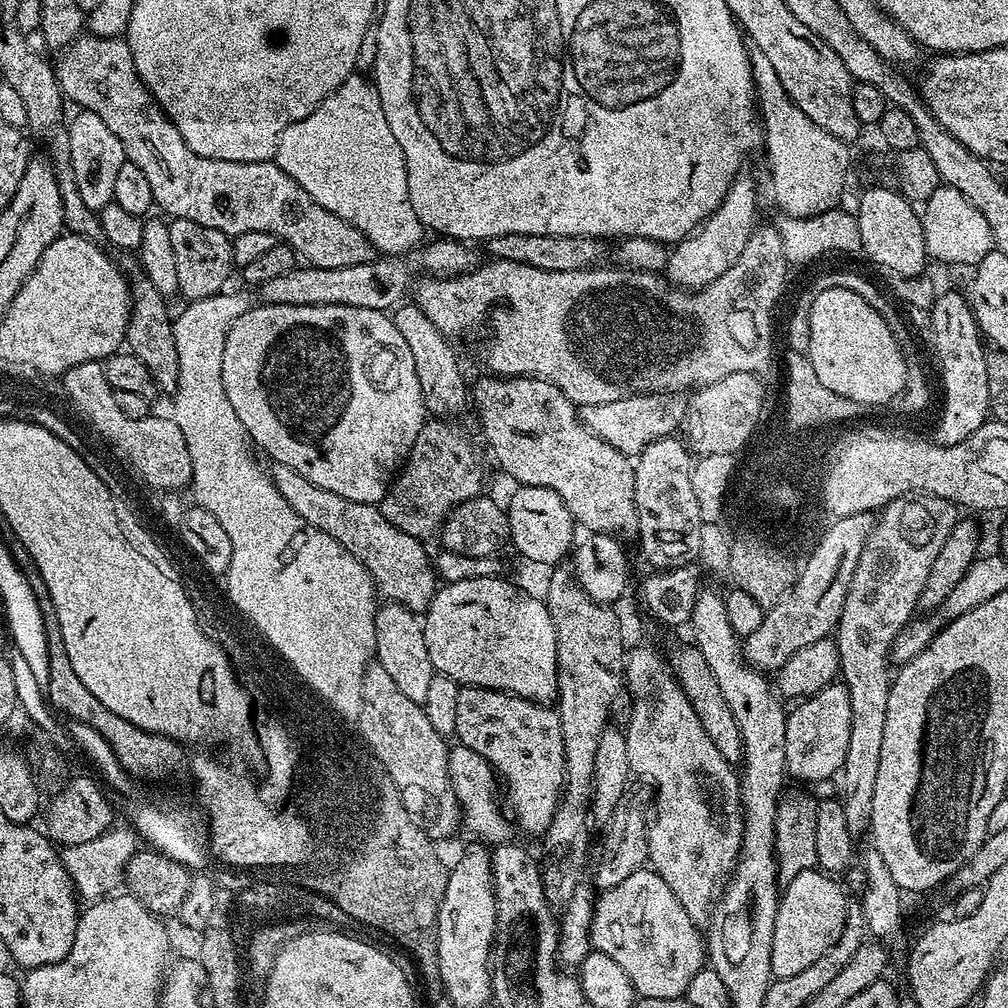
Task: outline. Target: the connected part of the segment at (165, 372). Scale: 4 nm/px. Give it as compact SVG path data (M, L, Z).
M143 274L137 275L137 280L133 279L130 284L132 293L132 309L128 315L128 334L126 337L127 351L132 352L146 365L146 370L154 378L157 389L161 393L175 393L178 386L178 346L174 346L173 313L168 313L169 301L161 296L154 288L154 283L150 282Z

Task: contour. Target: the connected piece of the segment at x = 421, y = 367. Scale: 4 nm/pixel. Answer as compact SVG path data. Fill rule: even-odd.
M404 302L399 305L391 313L392 321L396 324L398 334L402 334L402 338L406 342L406 346L410 346L410 355L414 358L414 370L418 370L418 386L422 390L422 402L424 403L425 413L431 414L436 418L451 417L451 412L456 412L465 403L470 400L470 384L464 381L464 372L460 369L460 360L456 357L456 352L451 348L449 337L444 336L438 330L438 326L434 326L434 322L430 322L430 318L426 318L426 314L414 302Z

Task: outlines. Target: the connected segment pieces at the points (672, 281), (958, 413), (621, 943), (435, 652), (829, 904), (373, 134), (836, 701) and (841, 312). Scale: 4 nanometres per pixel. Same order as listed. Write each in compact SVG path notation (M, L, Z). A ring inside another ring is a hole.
M741 175L724 196L724 200L708 219L669 251L666 279L669 285L683 286L689 290L704 288L714 278L722 278L738 254L748 248L752 233L757 231L756 224L756 184L750 177Z
M941 291L927 313L932 323L932 344L936 347L936 360L940 363L940 380L944 383L944 409L936 424L934 439L942 446L958 446L974 430L990 419L990 386L988 385L988 358L984 352L986 341L976 324L976 316L967 295Z
M648 866L597 895L592 946L626 970L637 997L681 998L694 974L706 964L706 940L701 929L686 914L686 906L678 902L678 894Z
M500 576L466 578L466 582L444 584L423 613L422 623L426 650L430 654L433 673L449 676L460 686L493 688L511 692L524 700L552 702L556 700L556 635L547 603L524 593L511 579Z
M816 868L802 870L798 878L787 881L774 918L774 942L770 950L770 966L775 979L799 974L813 965L842 935L846 924L849 897L835 884L831 875Z
M360 75L348 76L346 82L342 82L342 86L330 93L306 118L288 124L280 135L274 160L283 171L292 168L292 176L300 183L302 190L306 190L306 194L310 194L318 206L353 224L368 238L373 249L380 244L408 244L415 248L425 239L426 229L418 214L414 214L414 206L408 197L402 146L398 146L398 141L394 139L390 125L386 122L386 114L382 114L382 102L378 98L375 83L369 77L367 80ZM348 96L352 96L352 104L364 104L364 112L368 112L368 128L356 128L356 124L352 124L352 128L344 128L340 120L336 120L336 124L332 124L332 120L324 120L324 116L332 116L332 108L328 108L328 104L340 104L340 100L348 100Z
M833 682L812 696L801 699L796 709L787 713L786 772L793 781L813 786L819 780L828 780L843 769L850 744L850 694L843 683Z
M828 289L813 298L810 310L810 346L807 358L814 366L814 374L818 374L818 382L826 386L826 390L834 390L844 399L853 400L859 406L865 404L888 404L897 399L904 390L906 382L906 362L904 351L894 338L892 327L866 302L854 294L853 290Z

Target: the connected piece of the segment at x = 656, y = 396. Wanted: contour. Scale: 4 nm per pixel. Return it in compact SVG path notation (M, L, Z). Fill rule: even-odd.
M643 392L641 396L618 398L618 402L581 404L578 411L580 420L602 442L614 446L624 456L635 458L656 440L673 435L683 425L687 399L674 392ZM676 428L676 429L675 429Z

